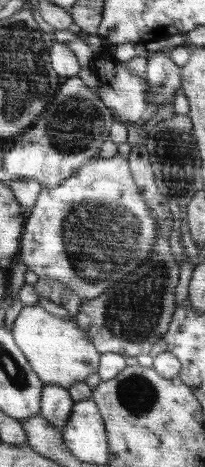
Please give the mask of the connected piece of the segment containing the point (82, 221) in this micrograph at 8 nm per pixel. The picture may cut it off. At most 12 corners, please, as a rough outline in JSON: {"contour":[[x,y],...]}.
{"contour":[[127,157],[43,188],[21,257],[95,299],[149,259]]}

